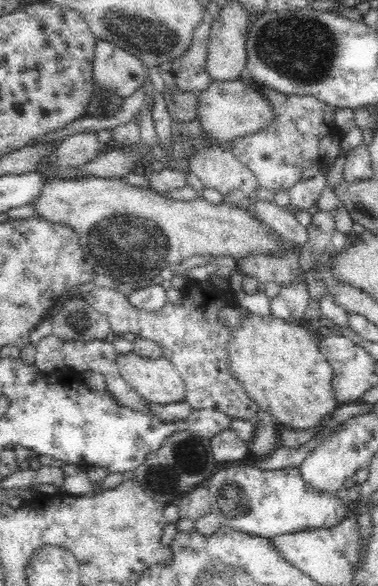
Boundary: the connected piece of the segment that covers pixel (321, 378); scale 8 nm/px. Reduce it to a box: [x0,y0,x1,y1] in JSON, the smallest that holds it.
[230,313,341,429]

